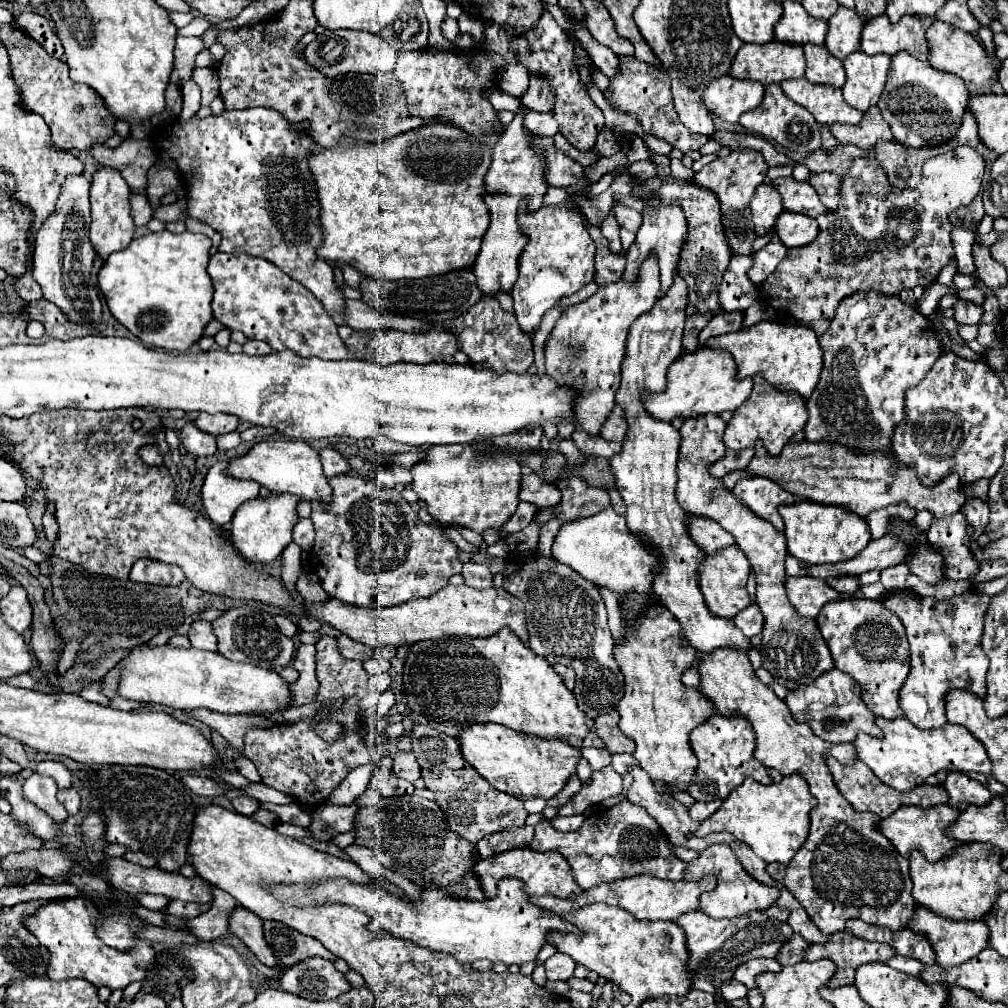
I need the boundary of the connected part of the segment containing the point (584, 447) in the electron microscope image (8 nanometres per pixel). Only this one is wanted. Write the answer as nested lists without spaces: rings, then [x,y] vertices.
[[[579,427],[573,431],[571,437],[573,437],[573,441],[575,441],[575,445],[579,447],[581,453],[597,455],[597,457],[605,457],[605,459],[611,459],[613,455],[617,455],[621,451],[621,447],[623,447],[621,443],[611,443],[611,441],[601,439],[599,435],[591,437],[583,429],[579,429]]]

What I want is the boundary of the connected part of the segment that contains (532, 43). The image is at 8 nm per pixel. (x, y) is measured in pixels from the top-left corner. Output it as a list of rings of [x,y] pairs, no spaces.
[[[543,11],[537,27],[531,29],[527,35],[519,35],[519,39],[515,39],[515,51],[519,51],[519,63],[529,69],[529,75],[543,77],[551,83],[555,91],[555,105],[551,113],[555,115],[555,121],[559,123],[559,133],[567,137],[567,141],[573,147],[581,151],[591,149],[597,133],[605,127],[605,117],[601,109],[591,101],[585,85],[579,79],[579,71],[575,67],[575,49],[571,47],[571,37],[555,23],[551,13]]]

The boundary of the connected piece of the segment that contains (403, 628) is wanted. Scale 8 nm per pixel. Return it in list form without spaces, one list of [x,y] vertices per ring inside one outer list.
[[[447,585],[443,591],[425,597],[411,599],[399,607],[387,609],[361,609],[353,605],[339,603],[329,599],[327,603],[315,605],[311,609],[313,619],[327,621],[353,641],[365,643],[369,647],[401,647],[415,645],[423,639],[439,639],[439,637],[491,637],[495,631],[509,627],[523,643],[527,643],[527,625],[525,625],[525,607],[509,595],[505,589],[471,589],[467,585]]]

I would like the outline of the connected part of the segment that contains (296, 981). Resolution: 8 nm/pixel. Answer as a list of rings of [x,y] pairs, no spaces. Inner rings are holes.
[[[319,957],[295,963],[295,967],[289,967],[283,973],[279,983],[283,991],[315,1001],[337,999],[341,993],[351,989],[343,973],[339,973],[331,961]]]

